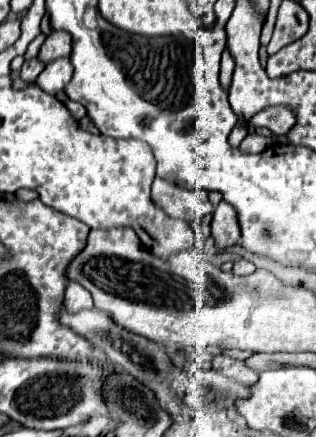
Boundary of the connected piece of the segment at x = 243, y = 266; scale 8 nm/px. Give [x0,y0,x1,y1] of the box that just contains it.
[232,259,256,275]

